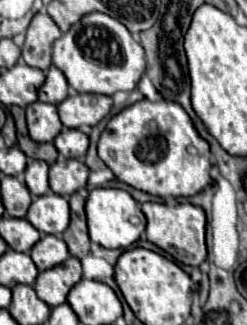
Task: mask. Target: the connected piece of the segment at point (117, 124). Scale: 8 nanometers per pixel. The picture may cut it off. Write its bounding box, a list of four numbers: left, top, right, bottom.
[98,100,212,196]

